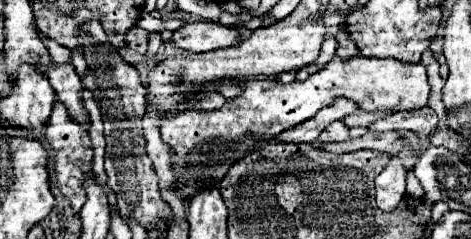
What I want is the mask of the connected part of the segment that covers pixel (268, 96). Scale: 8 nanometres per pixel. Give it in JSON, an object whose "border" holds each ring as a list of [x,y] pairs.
{"border":[[[337,56],[317,74],[305,82],[279,84],[275,78],[247,80],[239,84],[243,94],[225,100],[223,108],[213,112],[177,112],[161,120],[161,140],[175,152],[173,160],[173,188],[183,200],[193,198],[205,188],[217,188],[225,178],[227,166],[245,158],[255,148],[277,138],[291,126],[313,118],[321,108],[333,104],[337,98],[353,100],[365,112],[403,112],[417,110],[429,102],[429,82],[423,64],[399,62],[393,58],[353,58],[339,60]]]}

